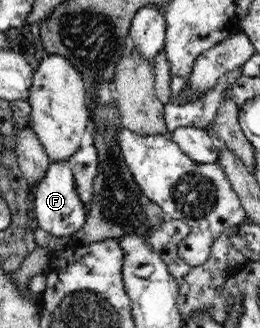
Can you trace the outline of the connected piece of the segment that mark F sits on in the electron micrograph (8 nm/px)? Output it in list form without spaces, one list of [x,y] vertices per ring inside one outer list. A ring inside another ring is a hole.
[[[50,162],[48,174],[41,178],[37,186],[32,187],[35,216],[38,227],[59,238],[69,237],[84,226],[87,213],[85,203],[77,193],[75,177],[68,162]]]

